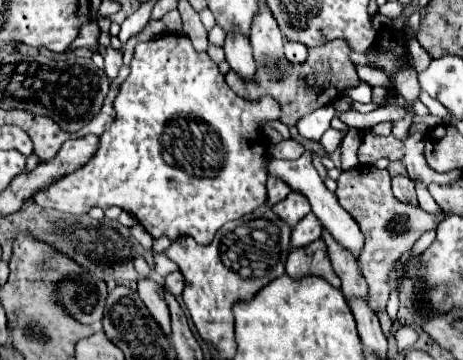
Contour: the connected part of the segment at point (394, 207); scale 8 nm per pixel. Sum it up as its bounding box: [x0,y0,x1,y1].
[335,165,439,313]

